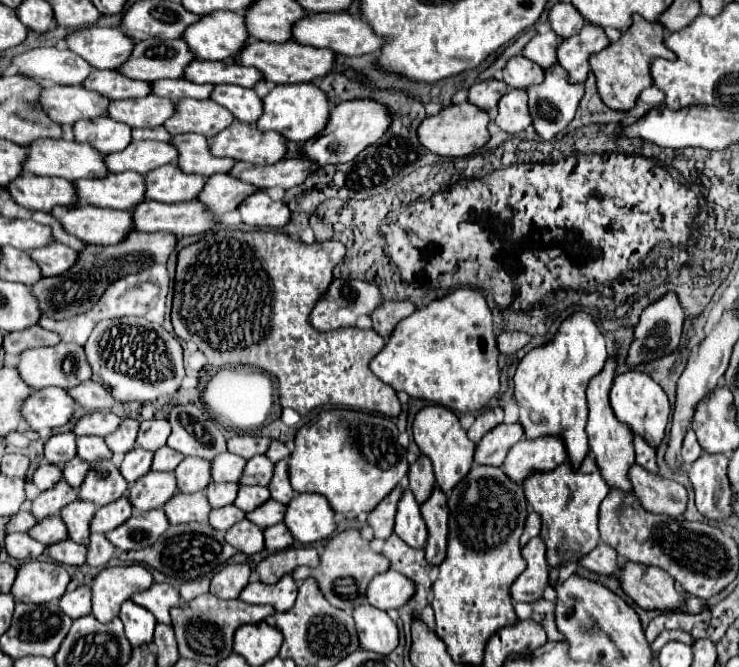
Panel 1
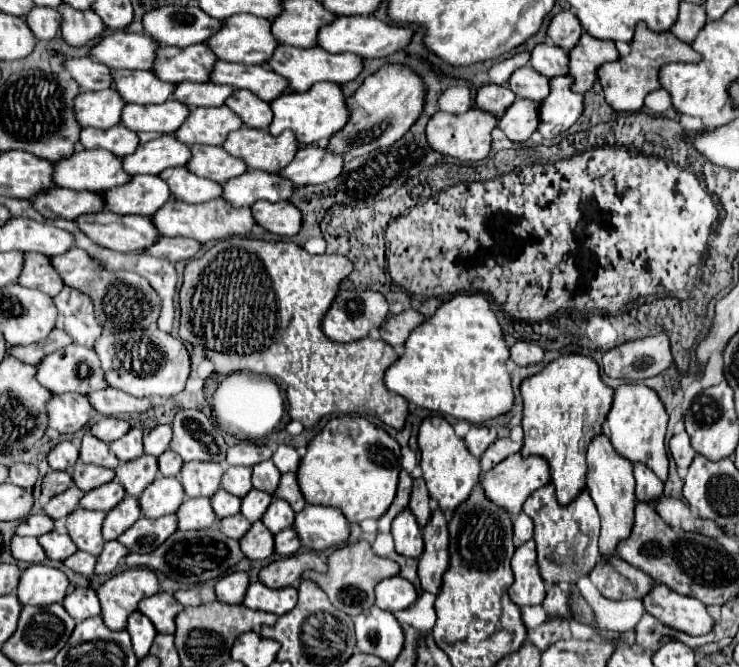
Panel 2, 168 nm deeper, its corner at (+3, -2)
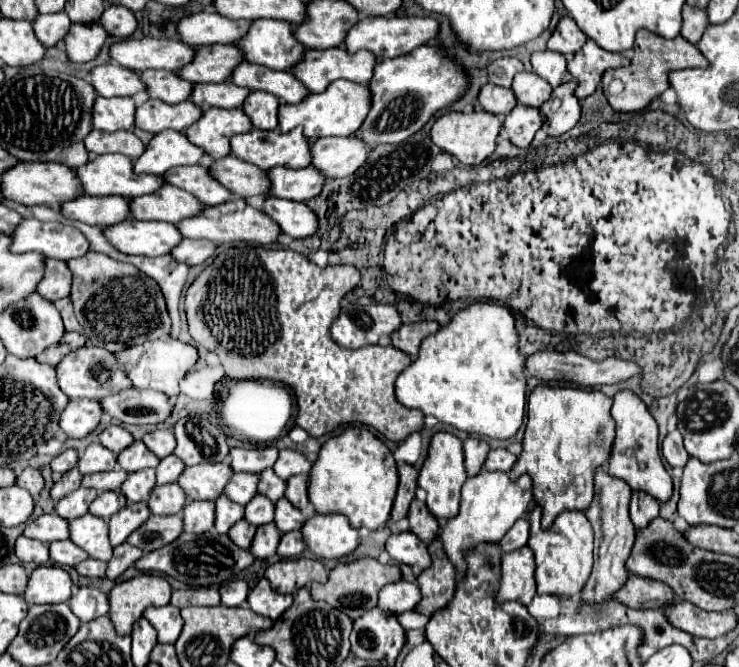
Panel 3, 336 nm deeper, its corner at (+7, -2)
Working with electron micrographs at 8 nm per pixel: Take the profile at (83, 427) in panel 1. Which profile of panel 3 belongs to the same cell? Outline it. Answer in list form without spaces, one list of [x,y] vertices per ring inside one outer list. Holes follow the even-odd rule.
[[[110,424],[110,426],[106,426],[106,428],[98,434],[98,440],[100,440],[108,450],[112,450],[114,454],[118,454],[120,450],[124,450],[126,446],[130,446],[130,444],[134,442],[132,434],[130,434],[124,426],[120,426],[120,424]]]

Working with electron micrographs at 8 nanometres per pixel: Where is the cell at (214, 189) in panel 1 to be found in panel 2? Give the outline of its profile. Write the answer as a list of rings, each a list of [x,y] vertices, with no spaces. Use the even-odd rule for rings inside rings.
[[[248,170],[240,178],[232,178],[224,184],[224,200],[234,206],[252,206],[258,200],[280,202],[288,200],[296,184],[288,178],[264,170]]]

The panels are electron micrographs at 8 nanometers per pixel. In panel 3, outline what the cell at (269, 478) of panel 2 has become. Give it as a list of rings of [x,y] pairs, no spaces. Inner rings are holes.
[[[268,468],[268,470],[262,470],[262,472],[260,472],[258,494],[262,494],[262,496],[270,498],[272,502],[276,502],[278,498],[282,498],[282,496],[284,496],[284,488],[286,488],[286,480],[278,478],[278,476],[274,474],[274,470],[272,470],[272,468]]]

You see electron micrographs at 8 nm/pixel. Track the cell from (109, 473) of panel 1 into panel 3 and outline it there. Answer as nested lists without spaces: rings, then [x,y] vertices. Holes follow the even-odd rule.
[[[120,490],[100,492],[88,510],[90,510],[90,514],[108,520],[112,514],[116,514],[120,508],[124,508],[126,502],[128,500],[126,500],[126,496]]]

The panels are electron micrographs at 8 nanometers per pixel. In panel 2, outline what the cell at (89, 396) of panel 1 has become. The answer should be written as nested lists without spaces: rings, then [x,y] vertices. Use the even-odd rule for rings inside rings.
[[[108,388],[98,390],[96,394],[90,394],[88,400],[92,402],[92,408],[104,416],[122,416],[122,414],[142,414],[152,408],[150,398],[136,398],[122,390]]]

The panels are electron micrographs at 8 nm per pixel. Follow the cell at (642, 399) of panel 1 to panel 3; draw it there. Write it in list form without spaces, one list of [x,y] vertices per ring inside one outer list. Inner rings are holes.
[[[620,390],[614,396],[612,418],[616,422],[616,438],[608,460],[608,472],[616,478],[626,480],[632,490],[644,490],[660,502],[668,500],[672,496],[672,478],[666,472],[658,452],[658,424],[648,412],[644,400],[632,390]]]

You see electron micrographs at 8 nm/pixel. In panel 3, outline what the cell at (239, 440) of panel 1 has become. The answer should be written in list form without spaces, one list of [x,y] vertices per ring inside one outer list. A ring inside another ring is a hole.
[[[230,448],[230,466],[234,472],[262,472],[270,468],[278,458],[278,448]]]

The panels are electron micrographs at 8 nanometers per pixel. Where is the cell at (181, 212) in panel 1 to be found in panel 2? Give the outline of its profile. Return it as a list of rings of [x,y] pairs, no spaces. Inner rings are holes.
[[[224,198],[210,200],[204,204],[186,204],[182,200],[176,200],[172,202],[172,206],[164,206],[160,214],[154,214],[152,220],[156,222],[156,228],[160,230],[162,236],[188,236],[196,238],[202,244],[230,236],[248,236],[252,232],[252,226],[256,224],[250,208],[236,208]]]

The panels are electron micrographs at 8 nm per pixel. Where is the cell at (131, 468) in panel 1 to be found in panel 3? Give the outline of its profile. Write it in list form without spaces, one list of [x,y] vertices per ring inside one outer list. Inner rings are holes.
[[[138,470],[136,474],[128,474],[124,480],[124,486],[120,486],[122,494],[130,502],[142,502],[148,498],[152,488],[156,486],[156,476],[154,470]]]

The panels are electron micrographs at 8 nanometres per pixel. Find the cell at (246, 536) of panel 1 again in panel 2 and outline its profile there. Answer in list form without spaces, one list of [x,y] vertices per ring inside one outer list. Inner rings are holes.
[[[256,522],[240,540],[240,548],[250,560],[266,560],[274,554],[274,534],[262,522]]]

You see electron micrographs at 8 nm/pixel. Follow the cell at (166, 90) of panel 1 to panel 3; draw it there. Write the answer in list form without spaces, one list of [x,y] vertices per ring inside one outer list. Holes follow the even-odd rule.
[[[220,82],[220,84],[194,84],[190,102],[200,106],[202,110],[208,110],[212,106],[216,108],[240,108],[244,98],[250,94],[248,88],[240,88],[232,82]]]

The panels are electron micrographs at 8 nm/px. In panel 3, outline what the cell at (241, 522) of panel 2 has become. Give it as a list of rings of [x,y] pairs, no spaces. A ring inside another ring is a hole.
[[[240,520],[236,522],[236,526],[232,526],[232,530],[228,530],[228,536],[232,538],[232,542],[244,550],[250,548],[250,542],[254,538],[254,532],[256,532],[256,526],[248,524],[246,520]]]

